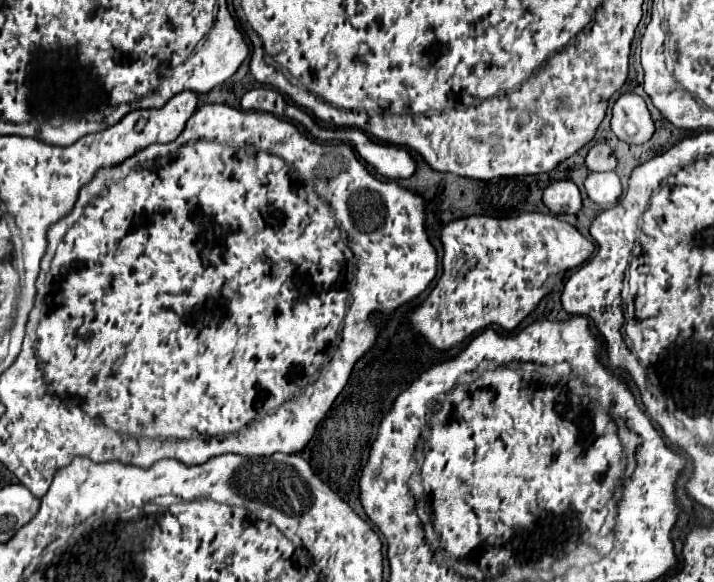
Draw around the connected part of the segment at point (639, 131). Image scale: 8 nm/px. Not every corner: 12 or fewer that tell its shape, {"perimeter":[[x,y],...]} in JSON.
{"perimeter":[[624,93],[612,131],[630,145],[652,137],[654,121],[640,95]]}

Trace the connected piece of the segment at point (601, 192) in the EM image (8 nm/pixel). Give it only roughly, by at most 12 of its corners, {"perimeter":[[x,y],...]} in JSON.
{"perimeter":[[616,171],[590,173],[586,193],[598,205],[616,205],[622,183]]}

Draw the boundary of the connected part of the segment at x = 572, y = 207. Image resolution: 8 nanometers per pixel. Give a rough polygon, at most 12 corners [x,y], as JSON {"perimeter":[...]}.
{"perimeter":[[554,181],[544,191],[552,213],[578,213],[582,197],[572,181]]}

